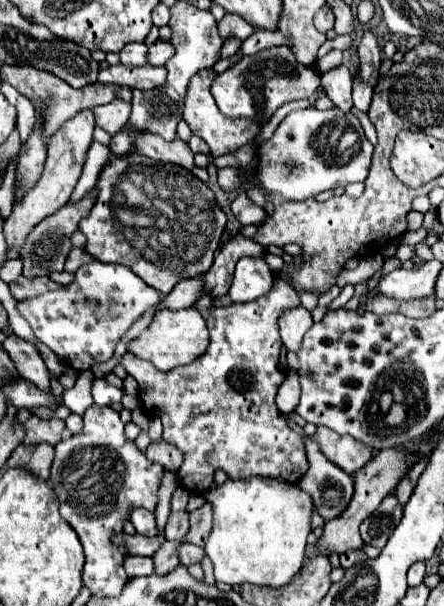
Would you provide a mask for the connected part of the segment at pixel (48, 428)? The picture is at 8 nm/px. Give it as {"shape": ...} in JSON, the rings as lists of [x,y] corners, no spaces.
{"shape":[[[30,409],[18,411],[18,421],[26,431],[24,445],[38,445],[38,443],[50,443],[56,445],[62,439],[62,433],[66,429],[62,419],[40,419]]]}

